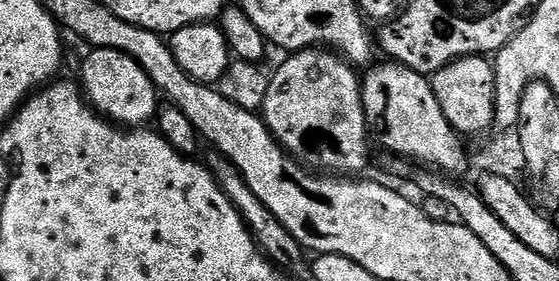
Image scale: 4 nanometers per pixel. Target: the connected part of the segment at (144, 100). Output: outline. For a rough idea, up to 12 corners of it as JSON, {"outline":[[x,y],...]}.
{"outline":[[92,48],[79,76],[106,120],[152,122],[159,94],[141,65]]}

